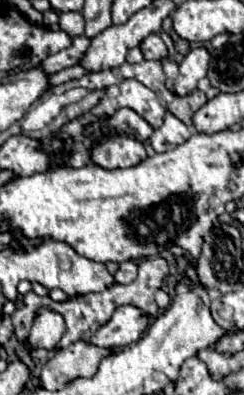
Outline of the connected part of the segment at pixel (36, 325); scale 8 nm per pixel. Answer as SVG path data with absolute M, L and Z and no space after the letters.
M43 306L35 314L35 320L33 320L27 344L33 350L39 350L39 348L53 350L53 348L57 348L57 344L59 344L63 334L65 334L65 320L63 320L63 316L59 312L55 312L55 310Z

